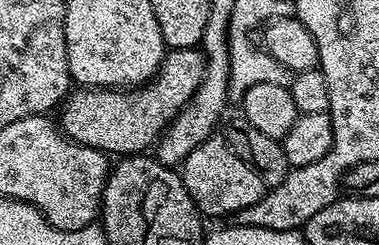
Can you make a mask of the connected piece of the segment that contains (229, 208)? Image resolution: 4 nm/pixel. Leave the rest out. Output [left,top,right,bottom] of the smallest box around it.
[178,135,266,219]

